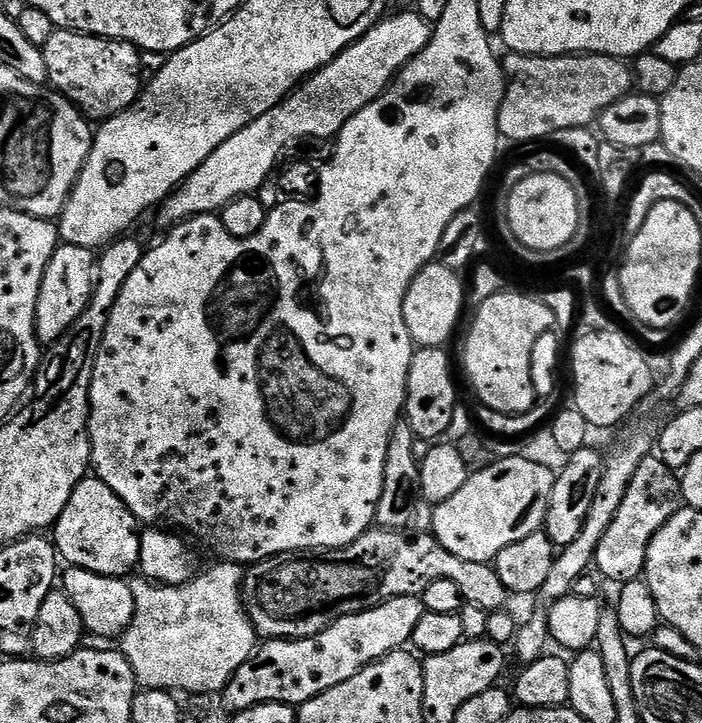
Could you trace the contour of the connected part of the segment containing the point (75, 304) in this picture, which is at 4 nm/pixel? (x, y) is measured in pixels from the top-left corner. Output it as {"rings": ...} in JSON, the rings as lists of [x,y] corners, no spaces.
{"rings":[[[61,243],[56,249],[50,266],[42,278],[42,290],[36,307],[36,338],[41,345],[51,346],[72,327],[72,324],[88,309],[92,292],[96,289],[98,256],[91,248]]]}

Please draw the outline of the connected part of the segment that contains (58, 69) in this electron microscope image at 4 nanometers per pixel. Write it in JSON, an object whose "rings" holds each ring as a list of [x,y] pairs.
{"rings":[[[58,30],[42,50],[51,87],[92,122],[103,122],[133,107],[142,95],[141,49],[122,40]]]}

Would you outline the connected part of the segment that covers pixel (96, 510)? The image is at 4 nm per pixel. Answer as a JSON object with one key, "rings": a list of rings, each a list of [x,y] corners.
{"rings":[[[86,478],[78,482],[66,510],[54,525],[54,543],[59,559],[65,565],[90,570],[103,576],[131,577],[140,562],[141,525],[136,515],[99,478]]]}

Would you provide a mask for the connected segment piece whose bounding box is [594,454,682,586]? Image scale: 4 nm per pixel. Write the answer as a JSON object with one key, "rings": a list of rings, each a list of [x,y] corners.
{"rings":[[[659,455],[647,456],[630,480],[630,490],[626,492],[626,498],[622,500],[622,506],[618,508],[610,530],[606,530],[606,535],[598,546],[594,561],[595,571],[605,581],[621,586],[629,584],[631,580],[641,579],[650,542],[681,507],[680,476],[673,468],[666,466]]]}

